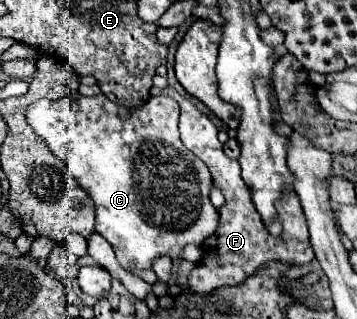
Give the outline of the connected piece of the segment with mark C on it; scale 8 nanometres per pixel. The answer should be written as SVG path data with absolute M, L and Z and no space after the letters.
M63 96L55 101L40 99L27 107L25 118L35 134L45 140L49 150L67 164L69 174L95 200L95 232L113 246L123 268L129 268L131 264L137 268L151 268L151 262L157 256L179 258L185 244L201 244L215 232L219 212L209 202L211 174L205 162L183 146L177 130L179 106L173 98L151 96L133 112L109 102L107 96Z

